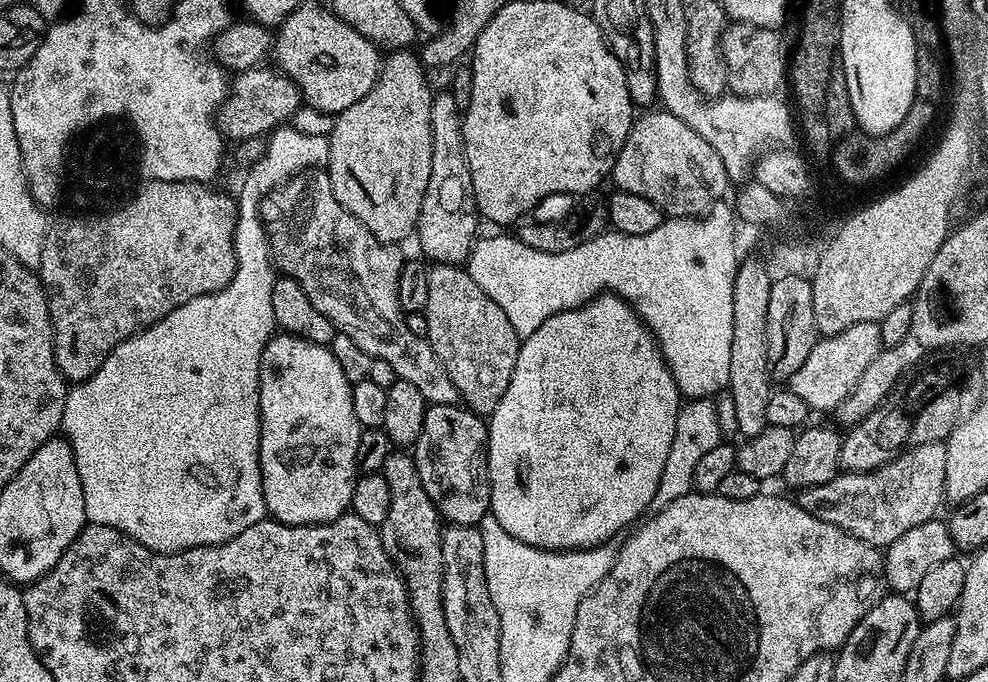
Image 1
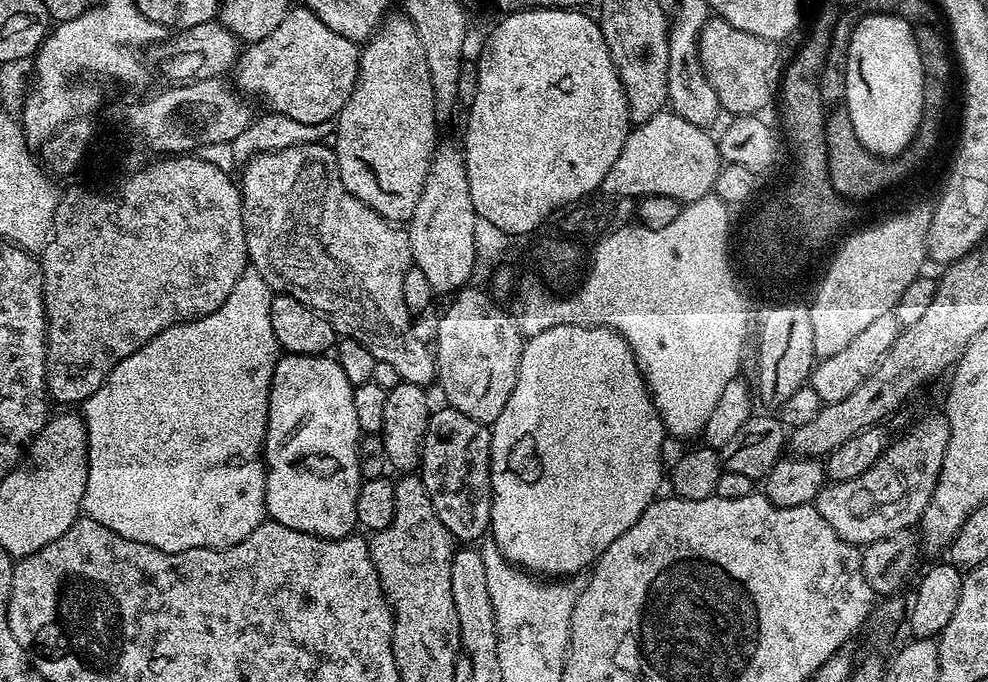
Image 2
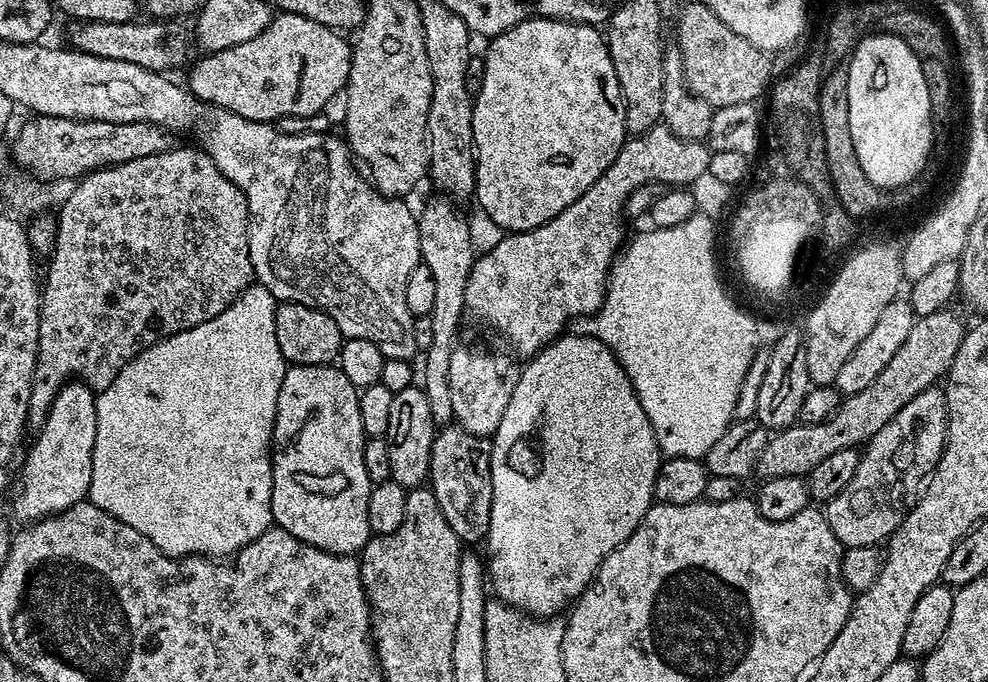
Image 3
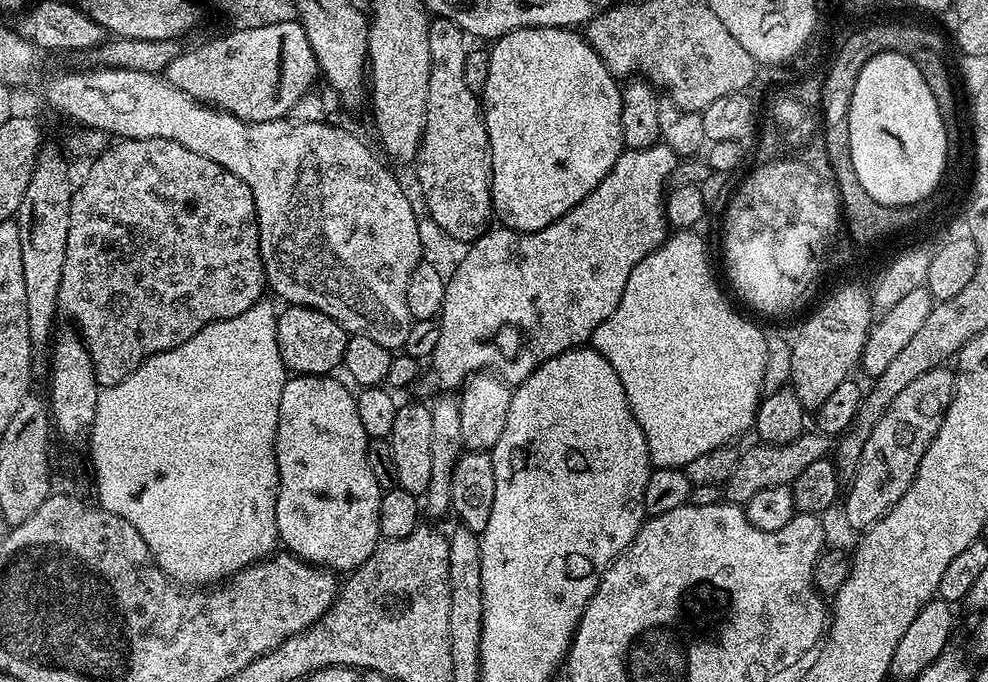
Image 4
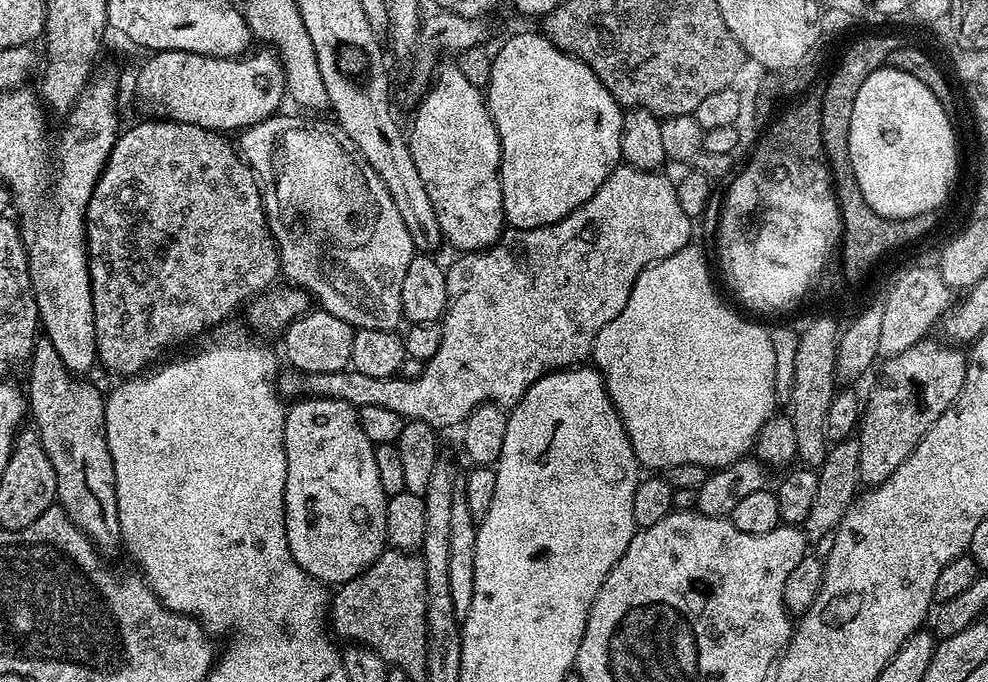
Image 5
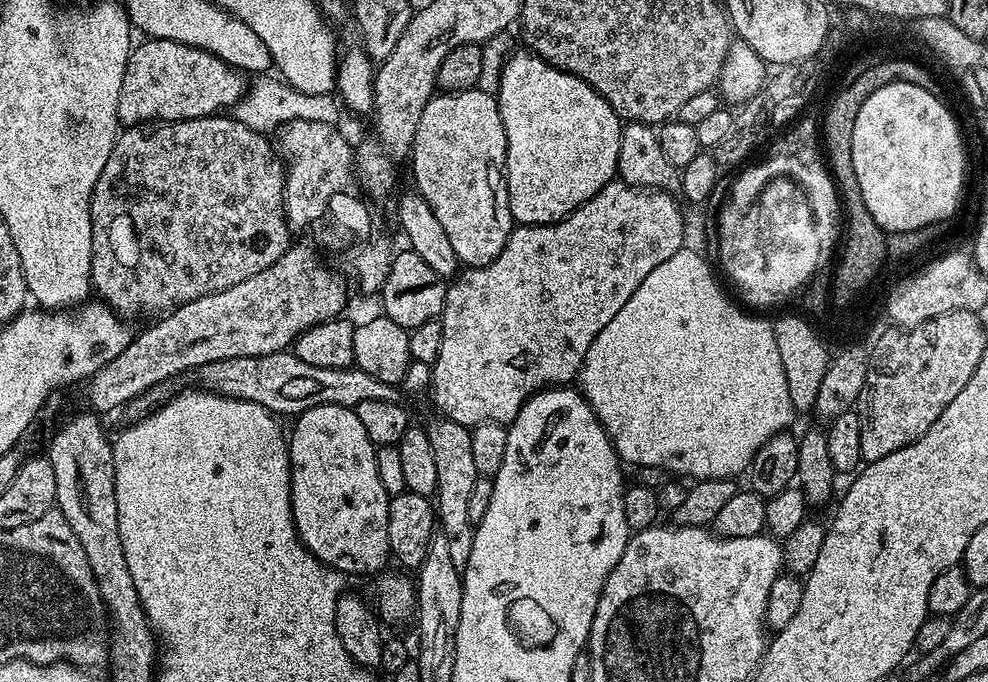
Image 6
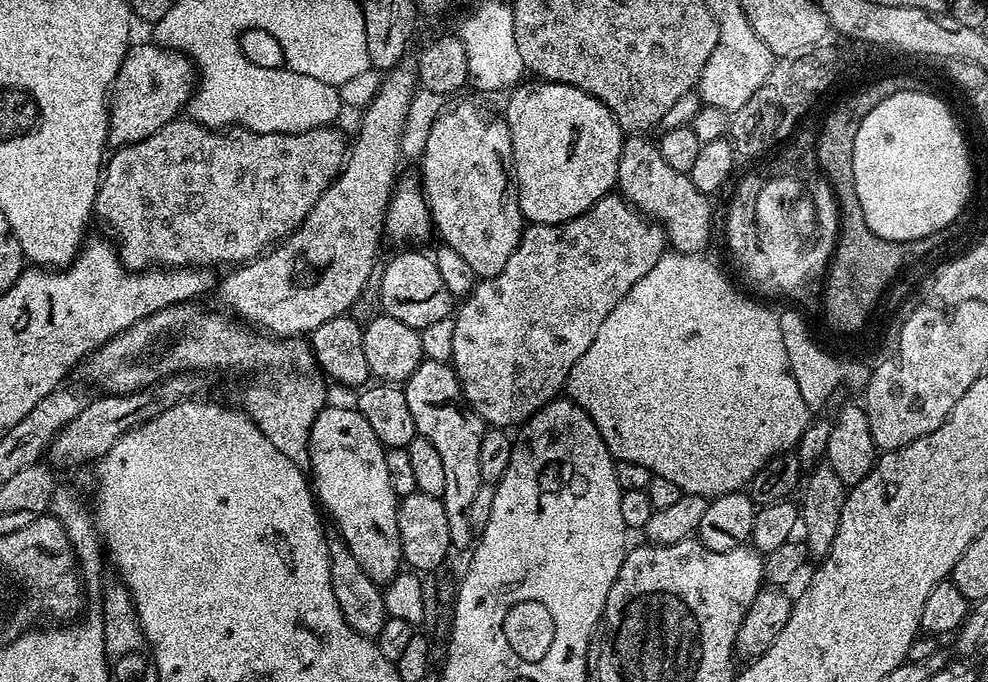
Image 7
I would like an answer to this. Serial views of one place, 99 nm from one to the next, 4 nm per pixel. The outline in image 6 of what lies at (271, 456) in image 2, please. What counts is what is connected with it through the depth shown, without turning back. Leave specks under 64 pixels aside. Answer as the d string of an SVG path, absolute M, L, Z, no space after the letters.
M323 404L295 417L296 424L290 428L288 461L292 467L292 517L298 526L298 535L320 563L328 565L337 573L372 572L379 574L389 567L388 550L388 491L378 478L376 461L377 445L362 426L355 408Z

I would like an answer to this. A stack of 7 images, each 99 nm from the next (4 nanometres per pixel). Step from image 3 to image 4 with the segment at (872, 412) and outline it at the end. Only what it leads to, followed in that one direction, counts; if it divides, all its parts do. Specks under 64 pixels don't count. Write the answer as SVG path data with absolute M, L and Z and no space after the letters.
M815 430L801 432L800 436L794 438L794 442L789 444L756 442L753 448L743 449L734 474L730 474L728 483L723 485L723 499L729 504L743 506L750 498L754 498L754 494L758 494L758 490L766 490L783 484L791 486L798 478L798 474L802 474L802 470L806 470L806 466L811 466L813 462L825 459L829 452L829 437Z

